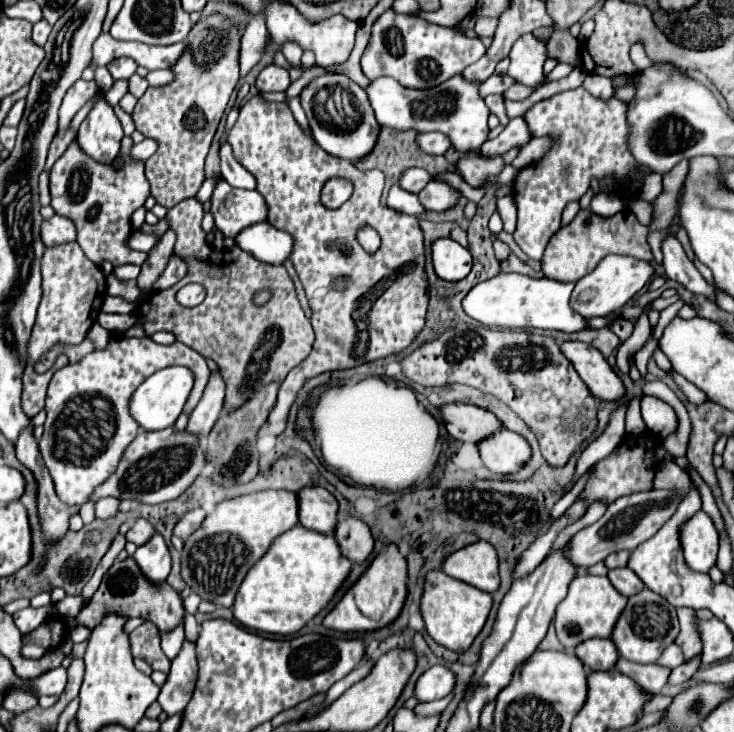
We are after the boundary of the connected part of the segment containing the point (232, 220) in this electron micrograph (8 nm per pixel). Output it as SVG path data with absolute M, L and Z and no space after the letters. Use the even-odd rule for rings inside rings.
M218 180L210 198L210 212L214 226L224 236L234 238L242 228L266 220L266 202L256 190L232 188L228 182Z

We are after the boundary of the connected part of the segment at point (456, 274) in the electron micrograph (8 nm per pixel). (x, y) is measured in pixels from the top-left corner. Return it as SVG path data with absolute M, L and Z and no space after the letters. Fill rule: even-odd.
M438 238L432 244L432 264L438 278L446 282L456 282L466 278L472 268L470 252L450 238Z

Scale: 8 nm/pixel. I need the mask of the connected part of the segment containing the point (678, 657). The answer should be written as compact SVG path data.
M672 644L672 646L666 646L664 648L664 652L660 654L660 658L654 662L654 664L658 664L658 666L664 666L664 668L676 668L676 666L680 666L684 662L684 656L682 656L682 650L680 650L680 646L676 646L676 644Z

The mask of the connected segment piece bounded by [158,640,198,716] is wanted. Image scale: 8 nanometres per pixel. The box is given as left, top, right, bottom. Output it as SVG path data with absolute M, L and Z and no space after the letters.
M186 640L180 654L172 660L172 670L164 686L160 688L160 696L158 696L158 702L162 704L168 716L182 712L184 704L190 702L196 684L196 674L198 674L196 646Z

